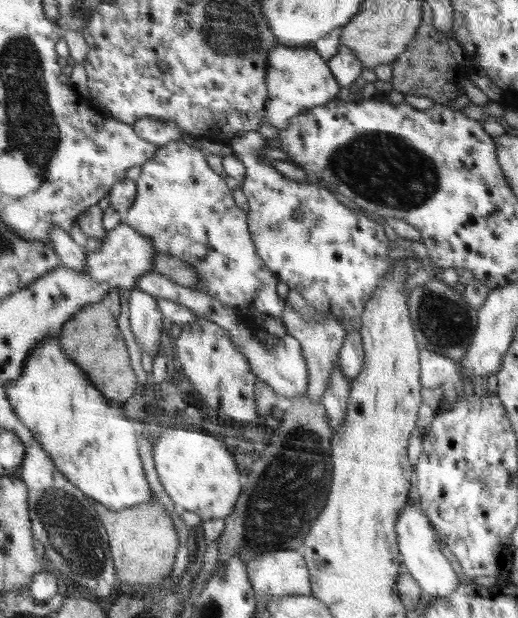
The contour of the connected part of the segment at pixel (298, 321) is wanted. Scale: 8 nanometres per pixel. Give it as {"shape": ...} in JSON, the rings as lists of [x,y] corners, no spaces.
{"shape":[[[292,304],[289,305],[289,309],[286,307],[282,320],[287,329],[287,334],[295,337],[300,342],[300,346],[302,346],[302,356],[306,360],[309,379],[304,394],[308,399],[321,402],[323,394],[329,387],[329,377],[333,373],[334,364],[338,361],[338,353],[342,348],[342,344],[344,344],[347,332],[337,318],[325,315],[324,313],[322,313],[319,322],[307,322],[293,308]]]}

